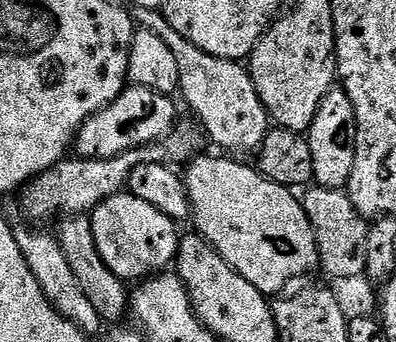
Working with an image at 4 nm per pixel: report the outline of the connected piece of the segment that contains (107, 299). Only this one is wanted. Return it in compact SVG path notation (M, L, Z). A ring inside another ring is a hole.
M71 214L57 223L56 237L60 252L64 252L64 260L68 260L68 268L72 268L72 276L76 276L78 291L96 308L99 319L106 324L118 324L128 314L128 286L104 264L104 256L100 256L100 248L96 248L96 236L92 232L90 218L86 214Z

